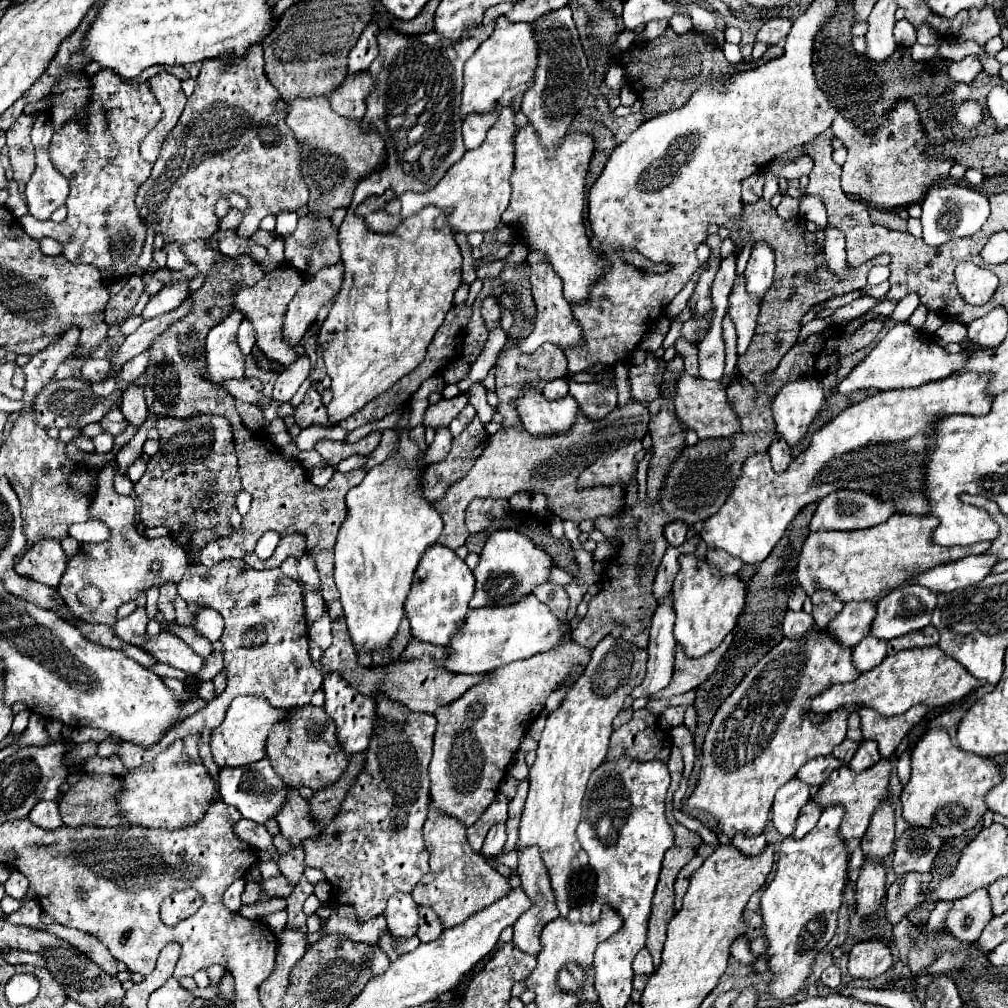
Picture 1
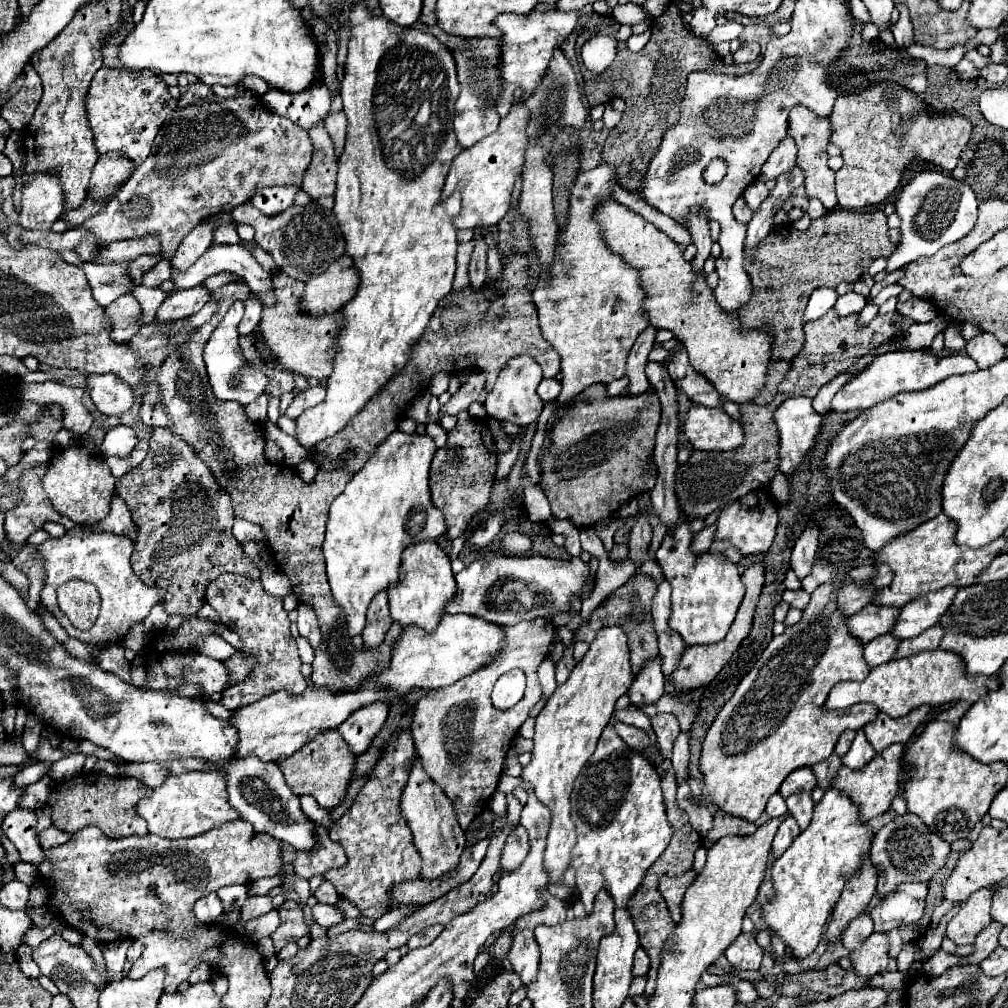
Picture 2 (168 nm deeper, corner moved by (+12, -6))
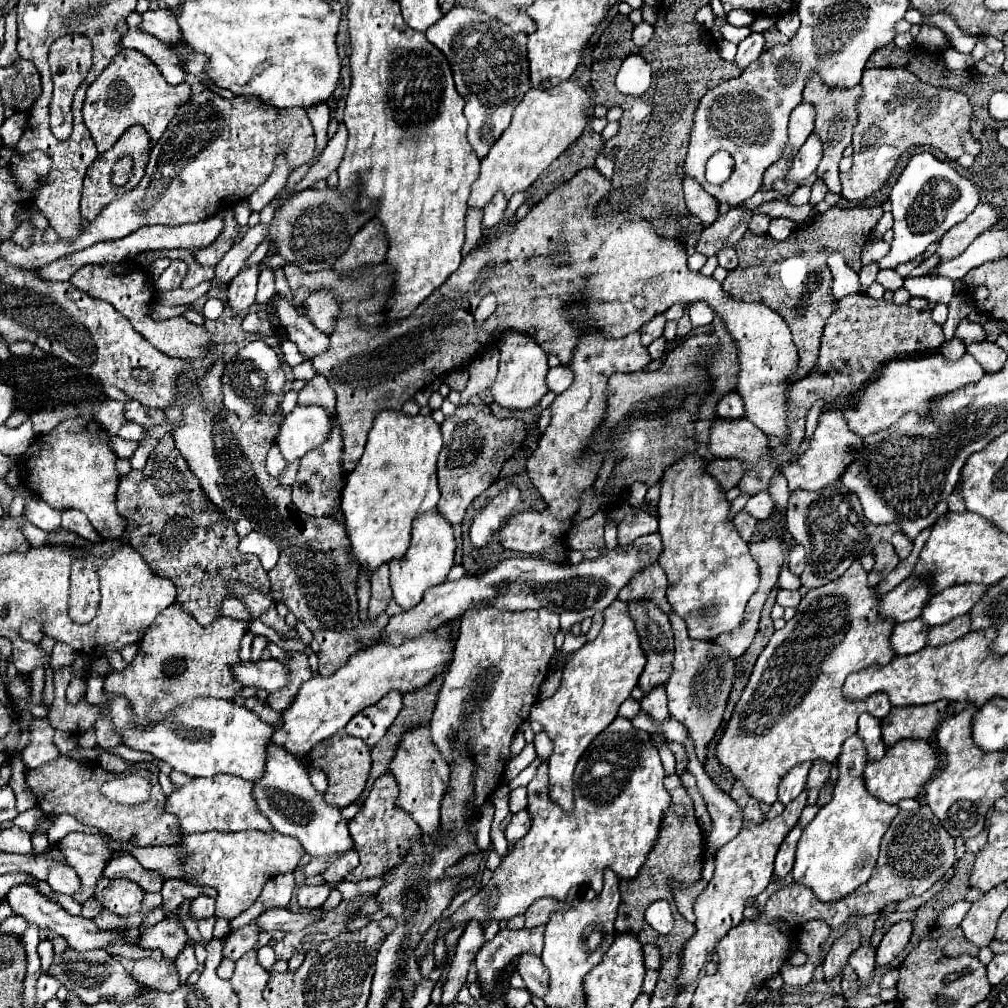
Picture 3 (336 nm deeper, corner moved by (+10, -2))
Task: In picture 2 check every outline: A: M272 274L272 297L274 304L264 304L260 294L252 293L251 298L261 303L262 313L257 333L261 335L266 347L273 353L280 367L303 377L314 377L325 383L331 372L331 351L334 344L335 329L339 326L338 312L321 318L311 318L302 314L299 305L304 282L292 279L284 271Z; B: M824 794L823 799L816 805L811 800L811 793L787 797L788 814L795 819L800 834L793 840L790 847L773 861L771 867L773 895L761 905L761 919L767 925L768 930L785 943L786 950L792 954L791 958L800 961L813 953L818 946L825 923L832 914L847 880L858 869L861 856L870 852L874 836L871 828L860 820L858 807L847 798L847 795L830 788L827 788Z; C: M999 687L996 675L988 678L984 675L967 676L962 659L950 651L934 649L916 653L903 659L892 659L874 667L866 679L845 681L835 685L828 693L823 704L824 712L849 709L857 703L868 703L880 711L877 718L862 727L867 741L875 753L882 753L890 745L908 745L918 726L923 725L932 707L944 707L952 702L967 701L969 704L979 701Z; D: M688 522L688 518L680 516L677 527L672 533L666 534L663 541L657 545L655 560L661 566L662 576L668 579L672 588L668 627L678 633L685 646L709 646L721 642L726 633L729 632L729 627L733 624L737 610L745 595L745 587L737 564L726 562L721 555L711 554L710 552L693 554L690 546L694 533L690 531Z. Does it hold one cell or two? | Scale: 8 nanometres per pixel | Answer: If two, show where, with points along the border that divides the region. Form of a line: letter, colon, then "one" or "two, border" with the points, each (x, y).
A: one
B: two, border (814, 805), (810, 822), (800, 831)
C: two, border (932, 706), (919, 705), (898, 717), (880, 712)
D: one

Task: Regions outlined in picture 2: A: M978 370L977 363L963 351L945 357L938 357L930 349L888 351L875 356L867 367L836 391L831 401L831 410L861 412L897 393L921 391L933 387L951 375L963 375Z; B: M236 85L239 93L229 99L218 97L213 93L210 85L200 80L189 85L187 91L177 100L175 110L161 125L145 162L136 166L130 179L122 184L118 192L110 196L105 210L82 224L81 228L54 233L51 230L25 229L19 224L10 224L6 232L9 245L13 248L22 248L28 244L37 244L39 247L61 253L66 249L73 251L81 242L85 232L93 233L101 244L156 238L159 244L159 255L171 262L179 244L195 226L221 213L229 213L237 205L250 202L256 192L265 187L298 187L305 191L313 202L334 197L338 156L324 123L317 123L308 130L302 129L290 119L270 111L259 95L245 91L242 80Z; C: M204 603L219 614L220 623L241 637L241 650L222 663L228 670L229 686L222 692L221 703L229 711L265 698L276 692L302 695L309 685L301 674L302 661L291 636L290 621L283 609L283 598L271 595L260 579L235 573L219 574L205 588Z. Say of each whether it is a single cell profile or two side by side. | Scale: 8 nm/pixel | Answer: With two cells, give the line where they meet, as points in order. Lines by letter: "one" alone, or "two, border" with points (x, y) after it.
A: one
B: two, border (307, 130), (306, 133), (312, 145), (312, 151), (310, 162), (302, 175), (300, 187)
C: two, border (240, 652), (244, 652), (254, 663), (245, 678), (238, 683), (229, 685)

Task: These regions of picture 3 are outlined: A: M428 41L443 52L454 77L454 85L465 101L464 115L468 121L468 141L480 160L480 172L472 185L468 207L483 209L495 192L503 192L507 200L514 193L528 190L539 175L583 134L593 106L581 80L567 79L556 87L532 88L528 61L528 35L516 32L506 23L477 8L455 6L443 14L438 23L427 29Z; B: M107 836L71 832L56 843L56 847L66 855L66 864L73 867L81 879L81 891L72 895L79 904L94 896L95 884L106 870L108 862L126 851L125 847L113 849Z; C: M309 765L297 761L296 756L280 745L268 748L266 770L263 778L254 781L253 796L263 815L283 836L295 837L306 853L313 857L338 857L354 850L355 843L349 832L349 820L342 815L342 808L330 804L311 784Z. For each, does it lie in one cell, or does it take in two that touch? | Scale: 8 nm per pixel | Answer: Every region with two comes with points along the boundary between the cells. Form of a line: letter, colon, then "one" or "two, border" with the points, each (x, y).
A: two, border (532, 88), (513, 109), (510, 122), (486, 156), (480, 160)
B: one
C: one

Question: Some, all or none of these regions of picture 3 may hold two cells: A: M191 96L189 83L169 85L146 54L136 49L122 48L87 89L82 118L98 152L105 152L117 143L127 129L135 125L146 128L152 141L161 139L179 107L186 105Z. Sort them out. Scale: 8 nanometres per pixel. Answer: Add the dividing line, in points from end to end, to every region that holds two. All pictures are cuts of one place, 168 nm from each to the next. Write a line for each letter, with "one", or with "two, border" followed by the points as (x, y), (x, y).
A: one

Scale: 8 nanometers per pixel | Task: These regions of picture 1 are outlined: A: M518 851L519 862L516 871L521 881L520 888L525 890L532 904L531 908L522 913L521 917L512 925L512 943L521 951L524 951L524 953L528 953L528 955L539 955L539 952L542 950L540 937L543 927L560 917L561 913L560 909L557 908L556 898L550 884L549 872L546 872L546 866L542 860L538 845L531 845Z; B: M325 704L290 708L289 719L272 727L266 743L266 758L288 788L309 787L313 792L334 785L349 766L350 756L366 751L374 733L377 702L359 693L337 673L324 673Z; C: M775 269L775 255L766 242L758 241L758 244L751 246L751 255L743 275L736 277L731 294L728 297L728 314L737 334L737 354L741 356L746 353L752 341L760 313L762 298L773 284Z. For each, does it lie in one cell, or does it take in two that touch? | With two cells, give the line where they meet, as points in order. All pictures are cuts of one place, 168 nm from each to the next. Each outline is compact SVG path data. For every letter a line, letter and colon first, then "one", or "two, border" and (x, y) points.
A: one
B: two, border (322, 707), (333, 721), (337, 742), (350, 755)
C: two, border (743, 274), (745, 289), (755, 298), (760, 299)

